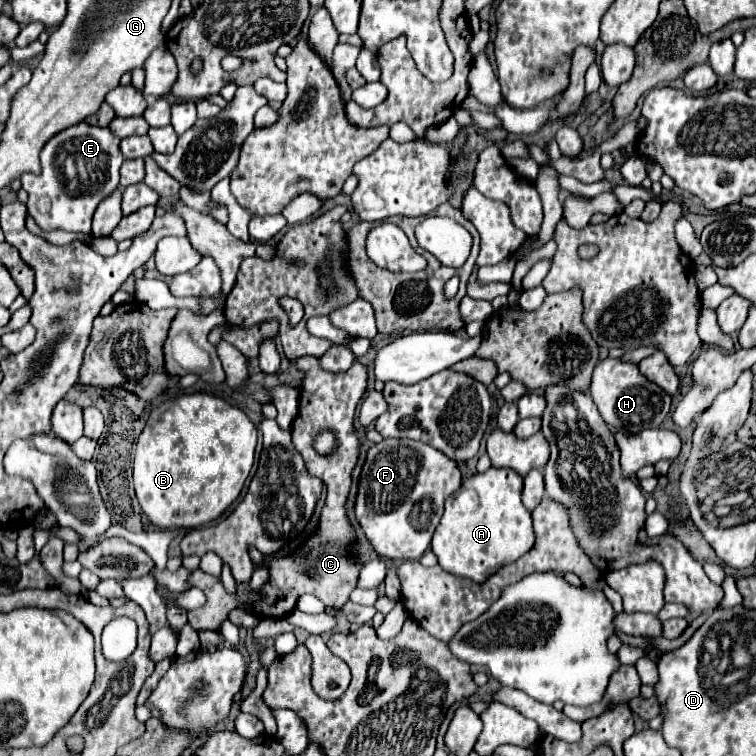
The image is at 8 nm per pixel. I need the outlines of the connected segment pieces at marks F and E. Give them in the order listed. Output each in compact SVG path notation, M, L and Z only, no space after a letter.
M386 438L368 450L358 486L356 518L380 556L420 560L440 524L444 500L460 488L460 482L458 464L436 448L416 440Z
M86 122L68 128L48 140L42 150L42 174L22 176L22 188L28 192L28 212L42 230L66 230L92 236L92 214L88 214L88 188L116 188L120 180L122 152L120 140L108 130Z

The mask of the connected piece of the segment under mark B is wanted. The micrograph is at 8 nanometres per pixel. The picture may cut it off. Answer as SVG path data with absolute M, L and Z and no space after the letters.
M195 392L165 400L150 412L134 452L134 488L144 514L158 528L196 528L214 522L240 496L254 464L254 448L256 426L222 398Z

